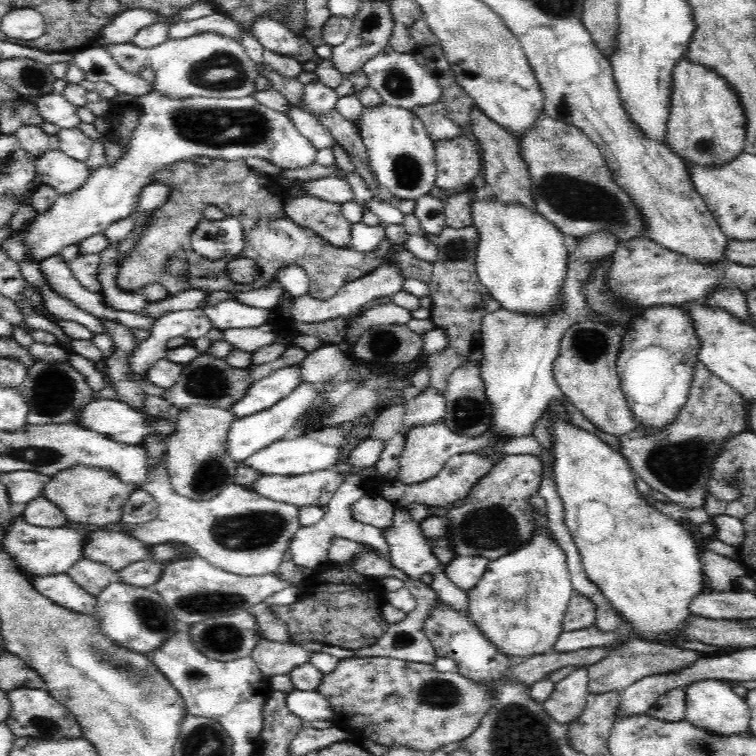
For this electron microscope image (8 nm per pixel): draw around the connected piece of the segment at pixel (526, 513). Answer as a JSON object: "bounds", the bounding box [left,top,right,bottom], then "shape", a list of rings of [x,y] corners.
{"bounds":[443,454,543,560],"shape":[[[532,454],[504,455],[494,464],[490,474],[474,486],[469,498],[446,510],[443,518],[452,525],[452,544],[457,556],[484,556],[490,560],[500,559],[528,545],[536,532],[537,521],[531,512],[530,499],[538,494],[543,482],[542,459]]]}

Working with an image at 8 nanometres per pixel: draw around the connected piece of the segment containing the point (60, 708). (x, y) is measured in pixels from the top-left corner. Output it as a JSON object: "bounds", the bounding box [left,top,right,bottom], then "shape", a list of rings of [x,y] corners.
{"bounds":[5,688,82,740],"shape":[[[14,688],[8,690],[10,714],[5,723],[16,736],[31,736],[38,740],[60,740],[60,738],[82,738],[82,732],[74,715],[46,689]]]}

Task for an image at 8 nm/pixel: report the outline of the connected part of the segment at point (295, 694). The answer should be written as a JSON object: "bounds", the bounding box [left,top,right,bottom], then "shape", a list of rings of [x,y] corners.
{"bounds":[286,689,334,721],"shape":[[[294,689],[286,694],[288,709],[303,721],[325,721],[334,718],[334,709],[330,701],[318,691]]]}

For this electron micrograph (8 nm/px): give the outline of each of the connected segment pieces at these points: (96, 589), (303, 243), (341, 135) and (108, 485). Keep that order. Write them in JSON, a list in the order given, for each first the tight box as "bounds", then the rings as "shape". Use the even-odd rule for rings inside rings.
[{"bounds":[67,559,117,597],"shape":[[[80,559],[67,573],[80,588],[97,597],[103,588],[114,582],[117,571],[111,569],[107,564]]]},{"bounds":[117,159,433,300],"shape":[[[212,159],[210,166],[203,166],[200,160],[192,162],[191,160],[180,160],[172,166],[166,166],[164,170],[156,170],[154,172],[154,179],[166,184],[166,198],[164,204],[151,212],[151,215],[144,219],[144,232],[140,234],[136,246],[132,248],[132,252],[122,260],[122,264],[118,265],[118,279],[117,284],[120,289],[132,292],[134,295],[142,291],[144,286],[152,283],[158,283],[165,286],[169,295],[182,292],[186,288],[197,288],[198,290],[209,290],[216,292],[216,290],[226,290],[228,292],[244,292],[261,286],[268,285],[274,282],[280,268],[285,265],[297,264],[301,266],[308,277],[310,278],[310,292],[314,298],[318,300],[328,300],[332,298],[340,288],[379,267],[380,263],[385,261],[385,258],[392,259],[398,263],[401,272],[405,279],[416,279],[424,281],[429,284],[433,276],[433,262],[422,260],[408,249],[395,250],[391,246],[391,242],[386,238],[376,250],[372,252],[358,252],[353,248],[338,248],[326,242],[319,234],[306,229],[299,224],[296,224],[285,213],[285,197],[282,195],[282,187],[274,176],[260,175],[248,166],[244,159],[226,160],[226,159]],[[206,205],[214,205],[221,208],[228,216],[239,218],[243,223],[243,231],[245,232],[245,247],[240,255],[237,257],[251,258],[258,263],[259,276],[255,282],[251,284],[238,284],[230,279],[227,274],[227,264],[232,260],[232,257],[224,257],[218,260],[210,260],[204,256],[198,256],[191,245],[191,234],[196,225],[204,220],[203,210]],[[172,257],[182,257],[188,261],[188,273],[185,275],[171,276],[165,272],[166,262],[172,260]]]},{"bounds":[317,111,398,202],"shape":[[[338,111],[320,115],[317,118],[322,126],[326,127],[336,140],[337,144],[351,156],[351,163],[355,172],[358,173],[373,192],[373,198],[377,200],[387,200],[388,202],[398,202],[398,199],[386,187],[378,182],[376,175],[372,172],[367,151],[362,141],[357,124],[346,119]]]},{"bounds":[43,464,136,527],"shape":[[[77,464],[51,477],[43,496],[65,513],[67,521],[102,527],[121,522],[122,508],[136,490],[134,484],[123,482],[110,469]]]}]

